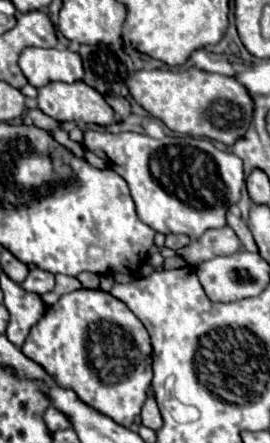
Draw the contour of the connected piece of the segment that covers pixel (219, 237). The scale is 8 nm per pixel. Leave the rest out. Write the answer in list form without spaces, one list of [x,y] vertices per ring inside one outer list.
[[[230,226],[206,230],[204,236],[190,246],[178,250],[178,254],[192,266],[198,266],[200,262],[206,262],[214,256],[228,256],[240,250],[240,240],[236,232]]]

